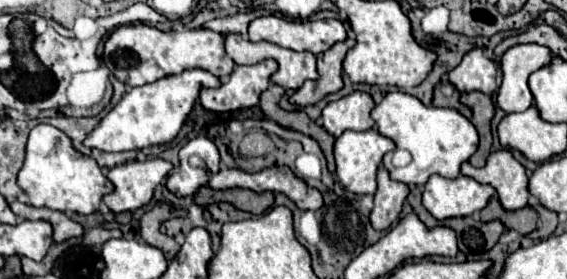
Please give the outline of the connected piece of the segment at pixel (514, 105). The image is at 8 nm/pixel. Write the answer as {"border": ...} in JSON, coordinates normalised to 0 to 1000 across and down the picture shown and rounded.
{"border":[[[912,158],[898,172],[884,208],[887,294],[877,337],[877,380],[894,409],[929,394],[940,373],[929,280],[937,258],[965,237],[972,208],[968,172],[951,158]]]}

